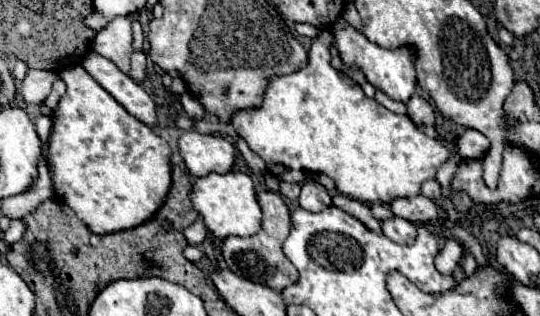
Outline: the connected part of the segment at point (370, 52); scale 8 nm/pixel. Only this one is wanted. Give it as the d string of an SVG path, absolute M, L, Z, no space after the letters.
M339 18L333 26L333 34L335 34L335 48L341 54L341 60L347 66L357 66L363 70L363 74L367 76L367 80L383 90L389 98L399 100L399 102L407 102L413 92L415 92L415 84L417 84L417 76L415 76L415 68L413 68L413 52L409 48L399 48L399 50L385 50L373 42L369 42L363 34L359 34L355 28L351 28L343 18Z

